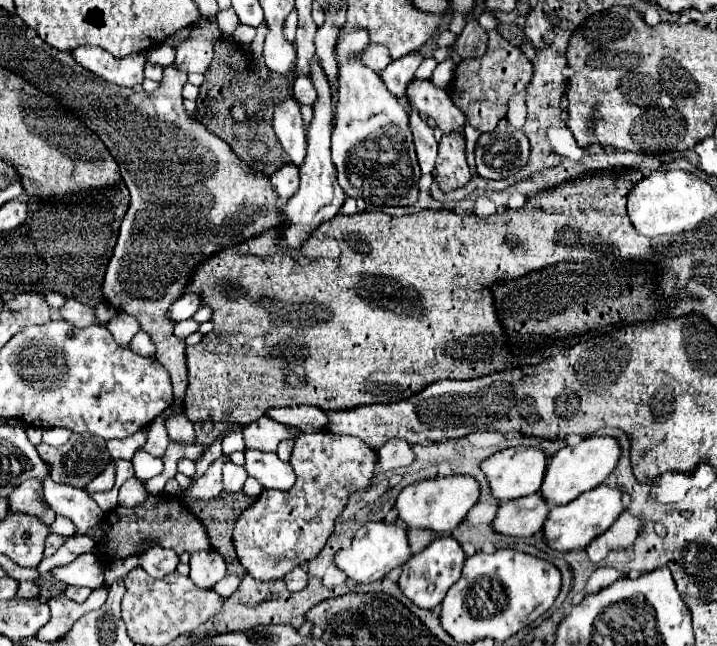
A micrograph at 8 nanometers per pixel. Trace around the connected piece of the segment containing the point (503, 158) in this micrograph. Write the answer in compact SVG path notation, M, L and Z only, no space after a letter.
M500 119L494 131L482 133L476 143L476 167L484 179L504 179L528 165L530 141L524 131Z

